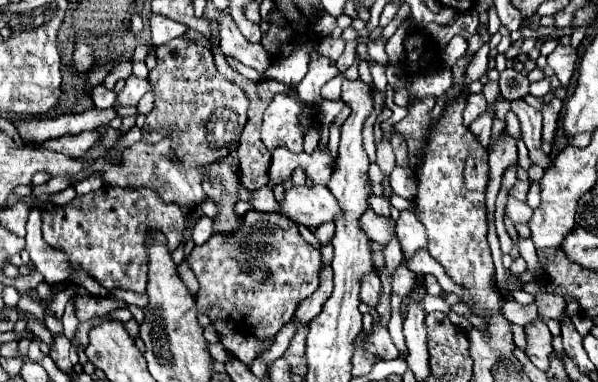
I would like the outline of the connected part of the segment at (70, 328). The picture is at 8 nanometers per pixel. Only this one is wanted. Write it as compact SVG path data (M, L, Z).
M68 303L66 305L66 311L64 311L64 317L62 317L62 325L64 325L64 335L68 337L68 341L72 345L76 345L76 329L78 329L78 319L74 315L74 305Z

